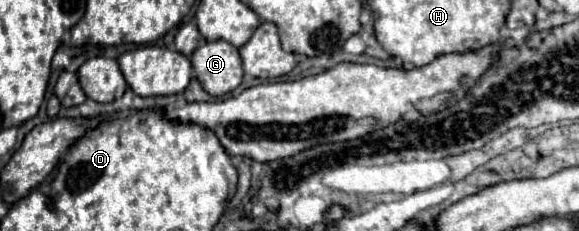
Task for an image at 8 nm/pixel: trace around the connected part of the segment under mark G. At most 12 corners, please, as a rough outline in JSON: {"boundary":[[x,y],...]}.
{"boundary":[[225,40],[191,54],[195,78],[211,96],[243,80],[239,50]]}

